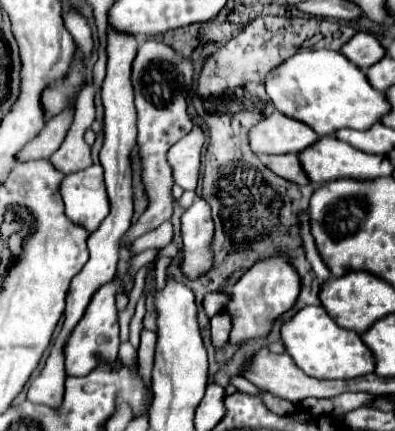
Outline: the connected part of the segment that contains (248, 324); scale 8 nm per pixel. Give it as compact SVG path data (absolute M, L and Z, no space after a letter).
M270 256L268 260L258 260L252 268L248 268L242 278L232 284L232 286L224 286L222 292L228 292L232 296L230 304L226 306L226 310L232 314L232 332L230 332L230 342L246 342L252 336L266 336L272 328L272 322L286 310L290 310L298 298L300 292L300 276L296 272L296 268L292 268L292 264L288 264L288 260L284 260L284 256Z

